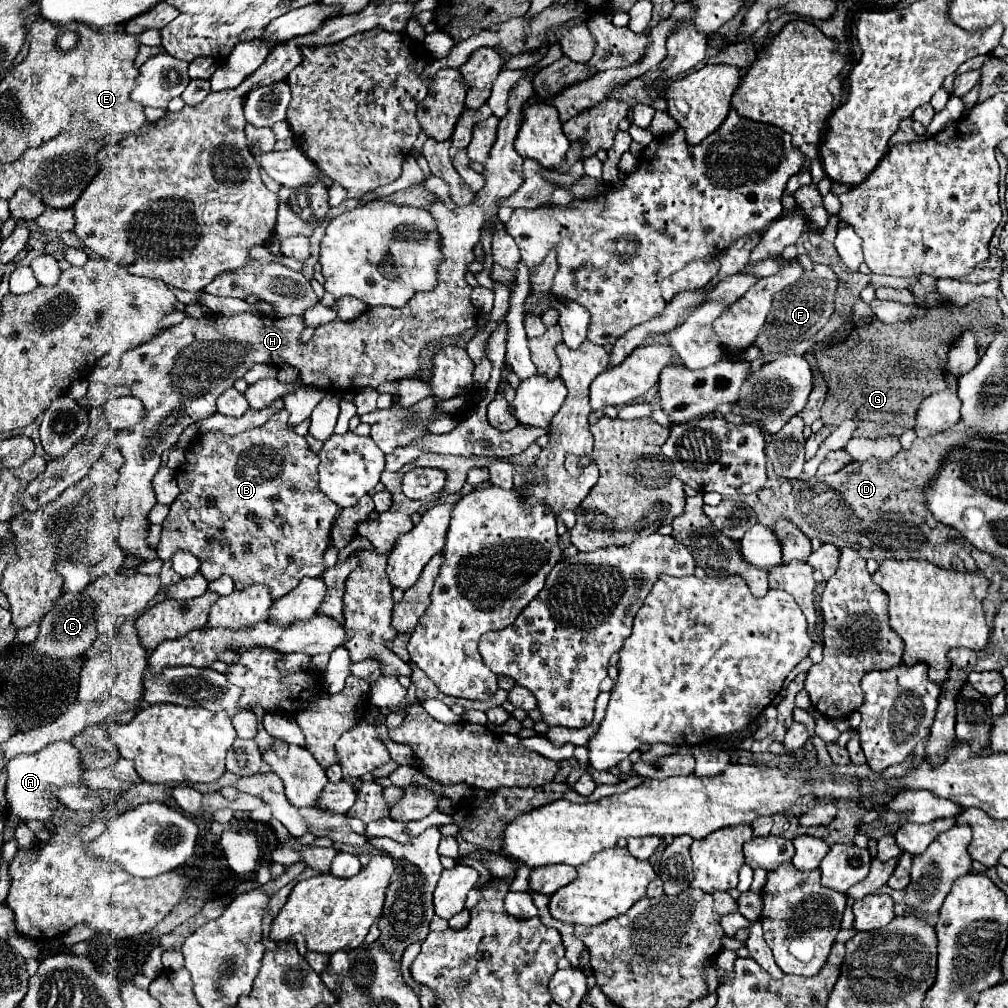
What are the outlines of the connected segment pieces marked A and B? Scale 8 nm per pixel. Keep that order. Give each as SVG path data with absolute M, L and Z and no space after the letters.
M53 742L31 756L15 756L7 764L7 788L5 798L9 802L9 810L27 820L41 820L43 824L53 820L53 812L59 808L59 798L53 794L53 788L61 786L83 786L83 766L81 754L71 742Z
M279 410L263 426L241 432L241 434L225 434L225 432L209 430L209 432L203 432L199 436L199 440L191 448L187 448L185 462L177 468L177 486L179 486L181 492L175 498L175 502L171 504L171 512L163 522L161 544L157 548L157 556L161 560L171 560L171 556L177 550L187 550L201 562L201 572L203 572L203 576L207 580L217 580L219 576L227 574L227 576L233 578L237 590L243 590L243 588L253 586L253 584L267 584L271 588L273 598L281 598L281 596L289 594L301 582L301 578L305 578L305 576L317 578L317 576L323 574L323 570L325 570L323 554L329 548L329 530L333 528L333 522L335 522L335 518L339 514L339 506L333 504L325 494L321 494L321 490L319 490L319 474L317 474L319 458L317 458L317 454L313 454L309 450L305 438L293 432L293 428L287 424L287 418L289 418L289 414L285 414L285 410Z

